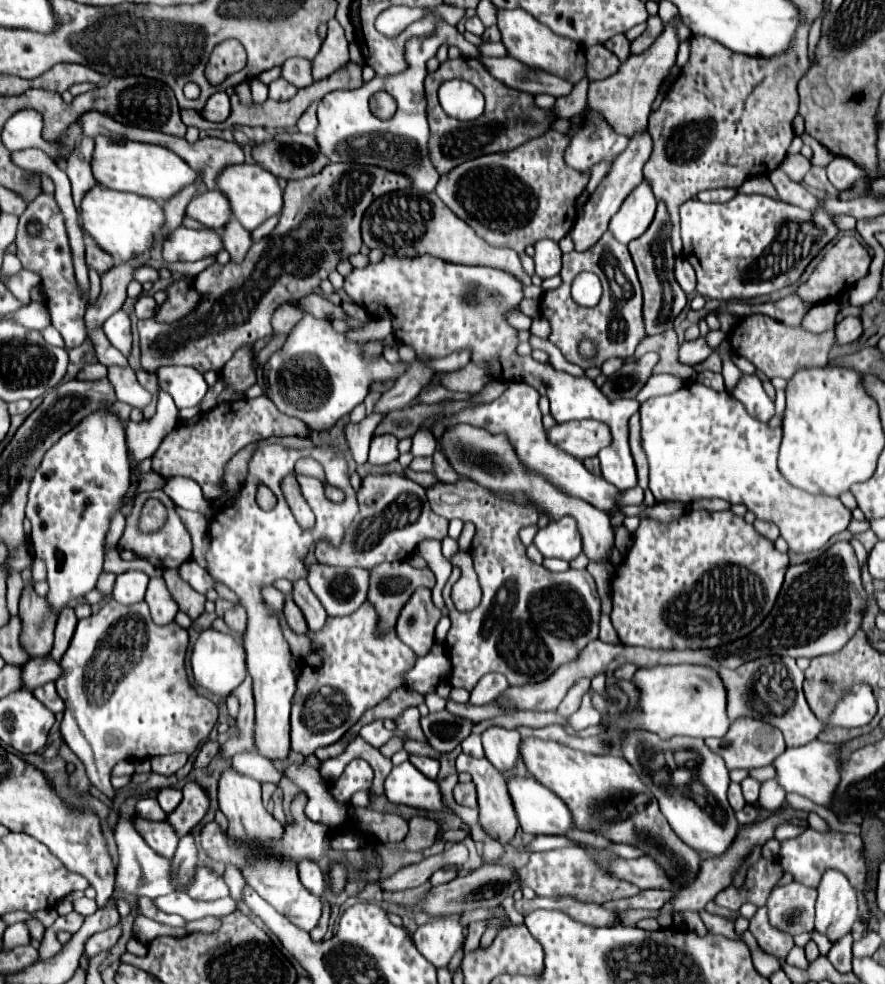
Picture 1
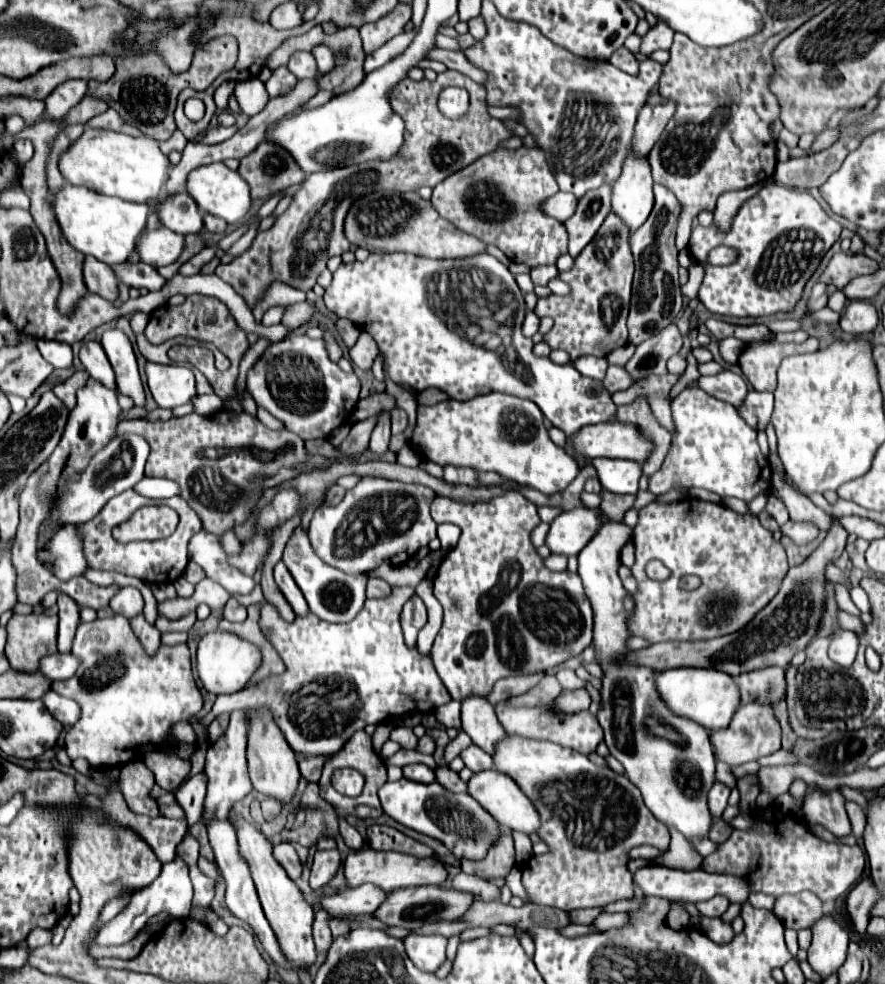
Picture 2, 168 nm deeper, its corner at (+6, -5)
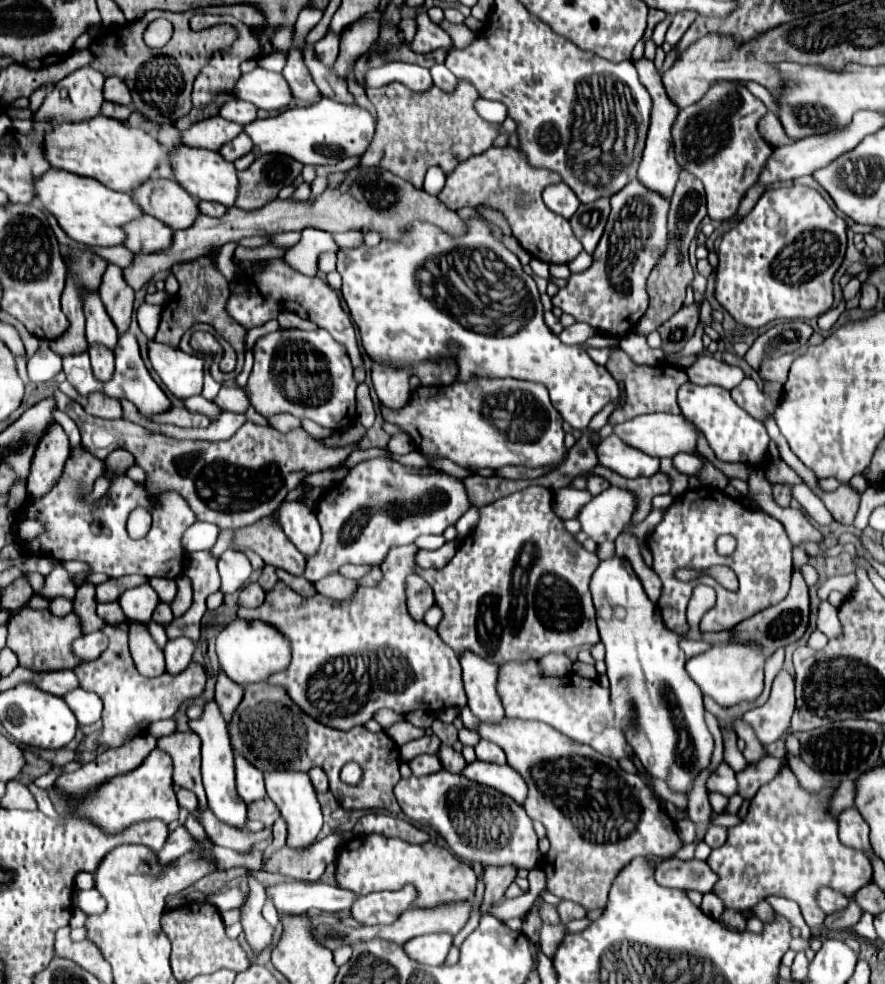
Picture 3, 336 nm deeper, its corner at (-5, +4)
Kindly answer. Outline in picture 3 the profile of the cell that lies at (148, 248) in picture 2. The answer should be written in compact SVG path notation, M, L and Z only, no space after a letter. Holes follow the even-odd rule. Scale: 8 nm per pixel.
M146 216L138 218L138 222L130 222L130 226L126 226L126 236L126 248L130 248L136 254L152 254L170 248L174 230L162 220Z

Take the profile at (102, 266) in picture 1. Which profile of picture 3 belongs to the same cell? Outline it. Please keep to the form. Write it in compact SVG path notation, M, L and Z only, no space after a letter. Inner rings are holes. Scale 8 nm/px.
M116 264L106 266L98 294L104 302L108 316L112 318L114 326L118 328L118 332L120 334L126 332L130 326L130 316L132 316L134 290L126 284L122 268L118 268Z

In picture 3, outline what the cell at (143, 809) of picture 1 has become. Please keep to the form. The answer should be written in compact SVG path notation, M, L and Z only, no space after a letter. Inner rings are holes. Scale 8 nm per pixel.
M154 748L148 758L138 766L138 770L116 776L106 782L106 786L100 786L98 792L86 796L82 802L78 802L78 812L90 820L94 820L98 826L102 826L106 832L120 832L132 822L140 820L152 820L160 818L164 822L178 820L178 802L176 794L172 790L172 762L168 754L162 754L162 750Z

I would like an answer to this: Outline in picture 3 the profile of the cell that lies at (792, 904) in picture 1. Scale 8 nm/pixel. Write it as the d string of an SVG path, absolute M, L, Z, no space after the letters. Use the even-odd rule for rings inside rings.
M820 888L818 894L816 894L816 904L826 914L832 914L834 910L840 910L842 906L846 906L846 902L848 902L848 898L844 894L838 894L836 890L830 890L830 888Z

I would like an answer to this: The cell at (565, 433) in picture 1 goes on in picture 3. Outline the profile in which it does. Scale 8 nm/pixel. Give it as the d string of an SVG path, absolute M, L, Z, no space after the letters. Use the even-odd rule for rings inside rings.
M642 414L624 424L614 426L614 434L618 434L628 446L638 448L654 458L672 458L678 452L694 452L696 450L696 428L682 414Z

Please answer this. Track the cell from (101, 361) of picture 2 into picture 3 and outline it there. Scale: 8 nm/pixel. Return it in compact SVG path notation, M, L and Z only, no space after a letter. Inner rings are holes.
M86 294L84 312L86 312L86 340L88 340L88 344L90 346L102 344L102 346L114 350L116 342L118 342L118 330L112 324L110 316L106 314L98 294Z

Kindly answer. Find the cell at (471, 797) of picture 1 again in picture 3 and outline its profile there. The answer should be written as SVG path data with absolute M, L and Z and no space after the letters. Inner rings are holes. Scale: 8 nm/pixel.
M444 744L440 746L438 758L442 760L442 766L444 766L446 770L456 772L456 774L460 774L460 772L466 768L466 764L468 764L460 752L456 752L452 746L444 746Z

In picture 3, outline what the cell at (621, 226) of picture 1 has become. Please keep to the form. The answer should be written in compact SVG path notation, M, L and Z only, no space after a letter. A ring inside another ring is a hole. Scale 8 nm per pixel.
M640 58L636 62L636 70L640 74L640 82L646 86L646 90L652 96L652 102L654 102L652 122L650 122L650 130L648 130L648 138L646 138L646 148L644 148L642 162L638 166L638 176L636 178L650 192L656 192L662 198L670 198L670 194L674 192L674 184L678 180L678 174L680 174L678 164L674 162L674 156L670 154L670 126L672 126L674 118L678 116L678 108L666 98L666 92L664 92L664 86L662 86L660 74L658 74L658 70L656 70L656 66L654 66L652 60Z

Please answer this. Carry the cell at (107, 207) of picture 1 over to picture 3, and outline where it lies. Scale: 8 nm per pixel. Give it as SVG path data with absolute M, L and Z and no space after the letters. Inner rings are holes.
M54 170L42 174L36 182L36 198L42 202L44 210L56 216L60 228L76 242L86 246L118 246L126 240L122 230L128 222L144 216L144 210L134 202L132 194L114 192L102 186L94 178L82 178L66 170Z

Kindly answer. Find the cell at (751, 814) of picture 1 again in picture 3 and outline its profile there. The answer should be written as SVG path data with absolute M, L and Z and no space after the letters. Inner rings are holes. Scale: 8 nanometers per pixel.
M710 826L706 836L704 836L704 840L712 848L718 848L718 846L722 846L726 842L726 836L728 836L728 828L724 828L724 826Z

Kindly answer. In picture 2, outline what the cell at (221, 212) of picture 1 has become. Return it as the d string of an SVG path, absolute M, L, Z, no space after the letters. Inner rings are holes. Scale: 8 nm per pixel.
M175 193L169 197L157 197L153 201L147 201L149 209L159 215L161 225L181 233L181 235L193 235L203 229L203 217L195 201L187 193Z

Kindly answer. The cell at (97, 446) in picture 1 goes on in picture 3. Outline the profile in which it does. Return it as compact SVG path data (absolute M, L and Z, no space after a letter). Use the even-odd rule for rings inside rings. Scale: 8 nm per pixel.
M90 346L88 354L90 354L90 360L92 360L94 378L100 384L110 382L112 376L114 376L114 352L106 350L106 346Z

